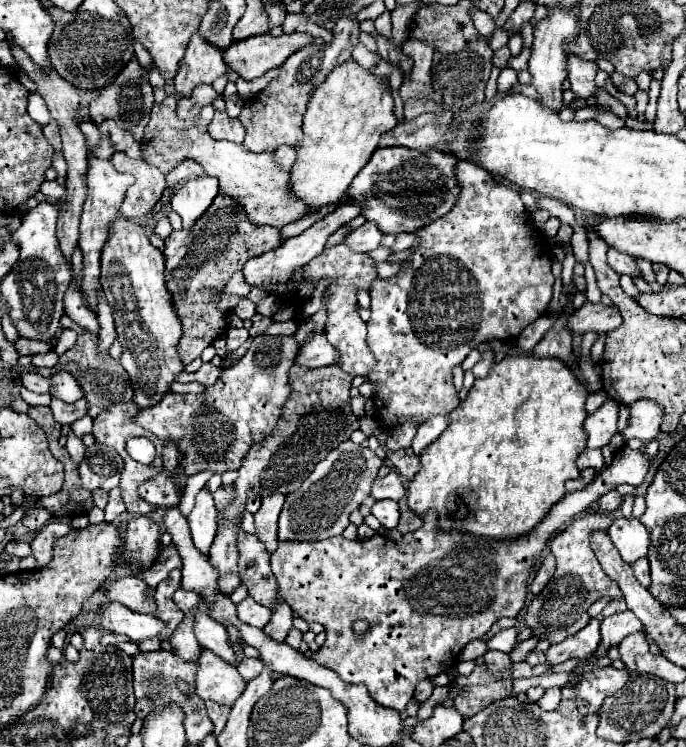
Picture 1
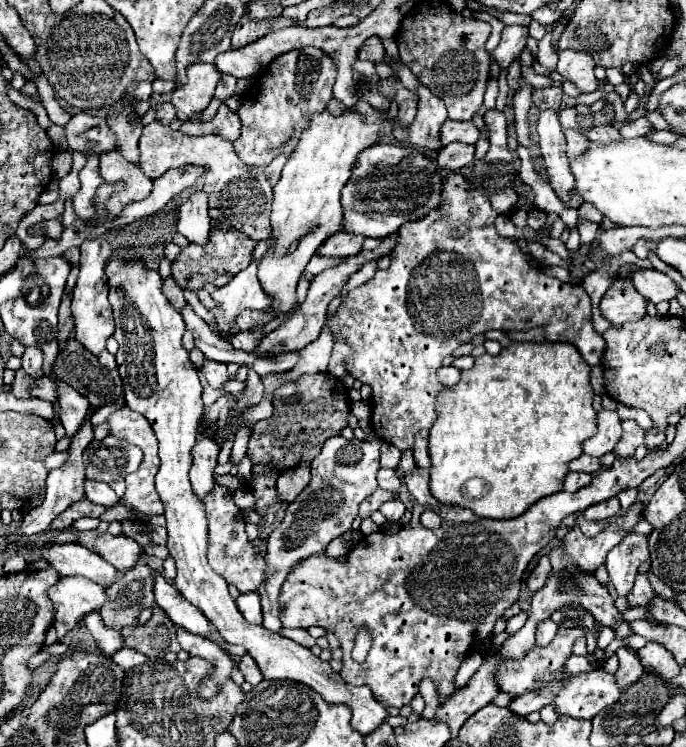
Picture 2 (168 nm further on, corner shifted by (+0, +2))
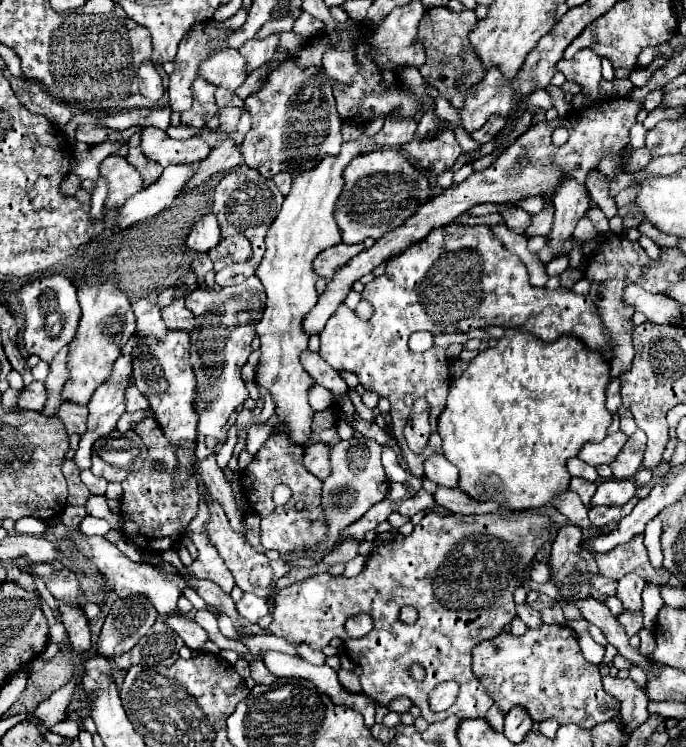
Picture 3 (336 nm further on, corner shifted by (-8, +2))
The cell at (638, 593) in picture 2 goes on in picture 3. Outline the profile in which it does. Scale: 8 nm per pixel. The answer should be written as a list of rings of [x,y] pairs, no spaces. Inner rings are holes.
[[[622,611],[616,619],[620,619],[620,625],[624,625],[624,631],[628,631],[628,637],[636,635],[642,629],[642,611]]]

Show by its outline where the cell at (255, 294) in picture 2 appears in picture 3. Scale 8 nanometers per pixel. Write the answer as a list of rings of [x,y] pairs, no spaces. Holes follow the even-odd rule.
[[[248,277],[248,281],[232,287],[222,287],[218,293],[210,289],[196,289],[184,297],[186,307],[194,315],[194,329],[190,331],[190,363],[196,373],[196,413],[198,413],[198,433],[216,437],[220,443],[226,441],[226,421],[232,411],[248,399],[248,389],[240,379],[240,369],[248,361],[250,345],[256,335],[256,323],[260,321],[266,305],[266,293],[256,277]]]

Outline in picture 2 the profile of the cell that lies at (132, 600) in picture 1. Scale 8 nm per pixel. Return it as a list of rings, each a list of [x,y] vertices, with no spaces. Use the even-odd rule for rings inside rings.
[[[78,543],[44,547],[42,557],[48,563],[52,563],[58,569],[58,573],[64,577],[80,575],[102,587],[110,587],[118,579],[118,571],[112,565],[108,565],[98,553]]]

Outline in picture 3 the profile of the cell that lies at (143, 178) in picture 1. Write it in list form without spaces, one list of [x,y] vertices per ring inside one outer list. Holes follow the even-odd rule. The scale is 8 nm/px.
[[[118,155],[106,157],[98,169],[108,183],[108,197],[104,203],[106,209],[118,209],[120,205],[124,205],[128,197],[132,197],[142,189],[140,173]]]

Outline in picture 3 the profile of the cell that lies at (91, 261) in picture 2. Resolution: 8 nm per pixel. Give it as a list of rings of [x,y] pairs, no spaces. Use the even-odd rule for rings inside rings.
[[[114,283],[80,285],[78,303],[82,307],[82,319],[78,335],[72,341],[68,353],[68,381],[62,389],[62,401],[88,405],[96,387],[108,377],[112,363],[122,353],[122,347],[136,333],[136,317],[132,313],[128,297]]]

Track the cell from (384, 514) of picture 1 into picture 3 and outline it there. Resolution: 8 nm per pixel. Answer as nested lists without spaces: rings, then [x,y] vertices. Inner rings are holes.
[[[422,489],[422,491],[418,491],[414,497],[402,501],[398,513],[412,517],[412,515],[416,515],[416,513],[420,513],[420,511],[428,511],[428,509],[432,509],[432,507],[434,507],[434,499],[432,499],[432,495],[430,495],[428,491]]]

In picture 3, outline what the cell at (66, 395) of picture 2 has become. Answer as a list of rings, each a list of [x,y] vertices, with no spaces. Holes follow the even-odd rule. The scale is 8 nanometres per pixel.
[[[52,275],[32,281],[18,291],[20,303],[24,307],[24,343],[26,351],[38,355],[42,361],[52,361],[54,355],[68,345],[76,337],[76,329],[80,323],[80,305],[76,299],[76,287],[64,275]]]

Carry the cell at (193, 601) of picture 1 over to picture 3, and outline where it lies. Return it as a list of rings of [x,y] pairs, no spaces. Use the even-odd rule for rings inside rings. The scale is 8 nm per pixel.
[[[72,531],[70,539],[74,541],[76,549],[86,557],[90,559],[98,571],[108,577],[110,581],[114,581],[116,585],[116,595],[120,599],[128,599],[128,597],[144,597],[148,599],[154,609],[160,613],[160,615],[172,615],[176,611],[176,603],[178,603],[178,597],[180,597],[180,591],[184,591],[188,587],[188,581],[182,579],[180,575],[168,575],[164,571],[160,571],[158,567],[150,565],[150,563],[132,563],[126,555],[122,555],[116,545],[112,545],[110,541],[106,541],[104,537],[88,537],[84,535],[82,531]]]

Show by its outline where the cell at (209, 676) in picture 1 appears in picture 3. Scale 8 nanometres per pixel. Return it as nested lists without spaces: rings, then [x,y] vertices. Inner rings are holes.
[[[172,613],[172,615],[168,615],[168,617],[164,619],[164,623],[166,623],[174,633],[178,633],[180,639],[186,643],[186,647],[190,647],[192,651],[202,649],[204,641],[208,641],[206,631],[204,631],[194,619],[190,619],[190,617],[182,615],[182,613]]]

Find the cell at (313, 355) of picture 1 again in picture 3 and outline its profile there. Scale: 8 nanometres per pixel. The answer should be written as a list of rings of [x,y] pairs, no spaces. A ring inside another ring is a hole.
[[[174,299],[168,307],[162,309],[162,319],[166,323],[168,329],[176,331],[176,329],[190,329],[190,327],[184,327],[184,321],[194,321],[192,319],[192,313],[186,309],[184,305],[184,299]]]

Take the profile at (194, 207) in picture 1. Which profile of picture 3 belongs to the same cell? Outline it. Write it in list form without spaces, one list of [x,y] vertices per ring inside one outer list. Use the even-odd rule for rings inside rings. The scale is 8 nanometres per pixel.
[[[210,213],[206,217],[202,217],[190,231],[188,235],[188,247],[192,251],[198,251],[198,253],[208,253],[210,249],[214,249],[220,241],[220,229],[218,229],[218,223],[216,223],[216,217]]]

